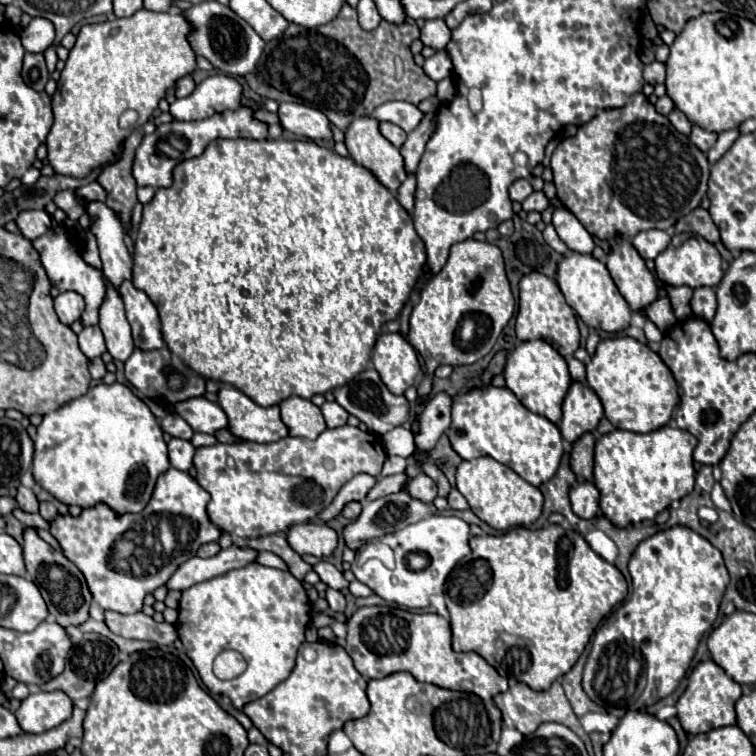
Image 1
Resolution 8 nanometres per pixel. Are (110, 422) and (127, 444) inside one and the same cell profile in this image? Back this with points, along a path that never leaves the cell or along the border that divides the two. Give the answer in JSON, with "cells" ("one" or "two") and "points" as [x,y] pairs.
{"cells":"one","points":[[121,433]]}

